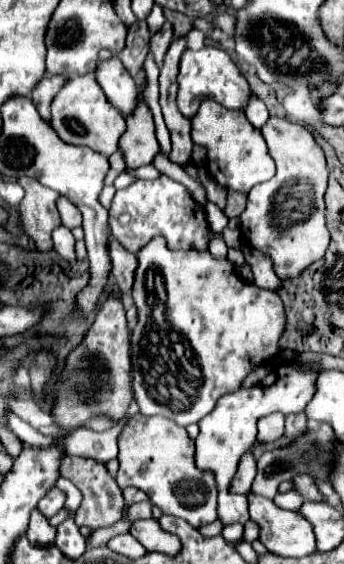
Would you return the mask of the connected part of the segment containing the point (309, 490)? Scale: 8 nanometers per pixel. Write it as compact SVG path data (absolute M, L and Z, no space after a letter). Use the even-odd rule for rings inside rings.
M295 474L293 482L293 490L297 490L305 500L313 500L313 502L323 502L325 498L319 494L315 478L309 474Z

